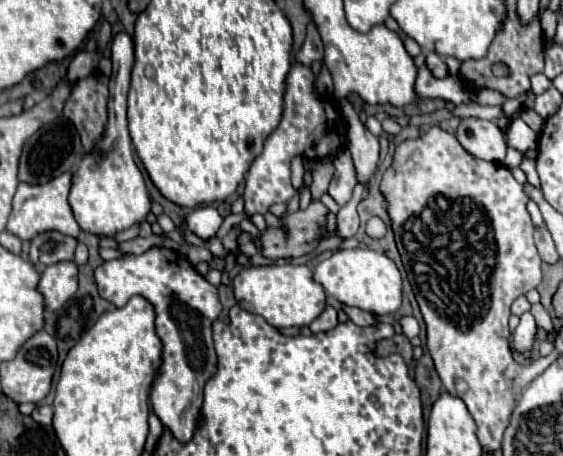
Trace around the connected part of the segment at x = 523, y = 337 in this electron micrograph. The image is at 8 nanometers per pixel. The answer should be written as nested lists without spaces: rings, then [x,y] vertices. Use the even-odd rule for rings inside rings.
[[[525,312],[519,320],[519,326],[511,332],[511,348],[521,356],[529,358],[535,342],[535,332],[537,332],[537,324],[533,320],[533,314]]]

